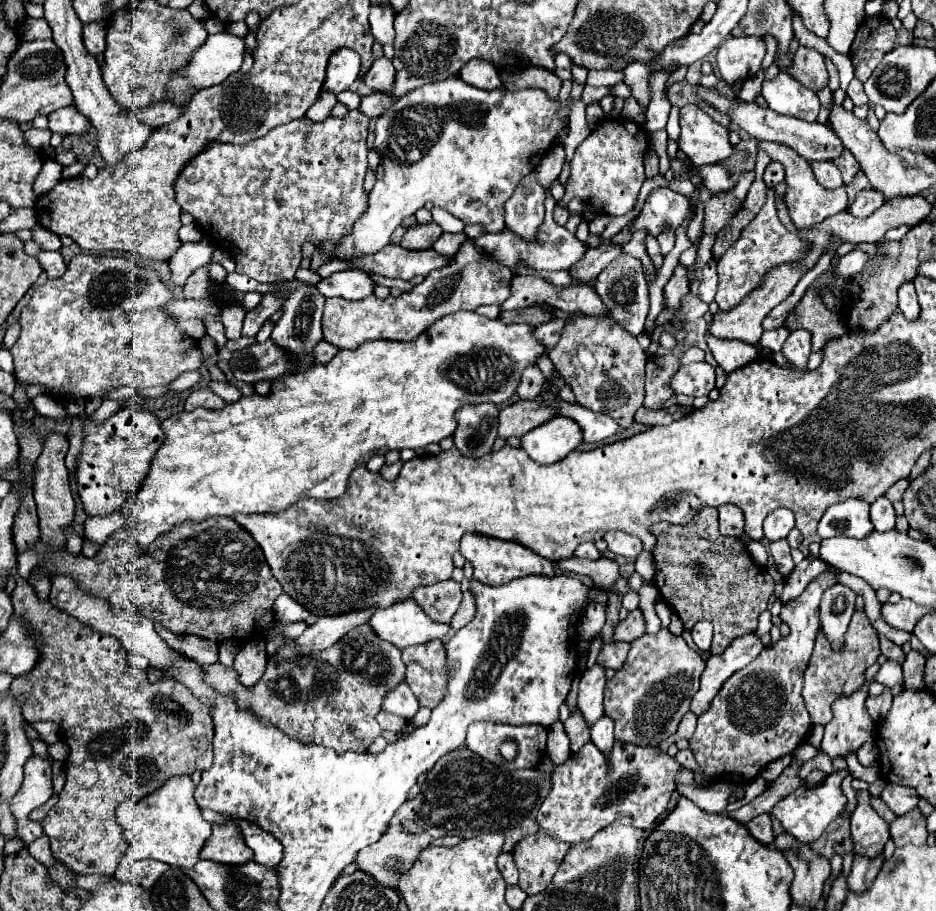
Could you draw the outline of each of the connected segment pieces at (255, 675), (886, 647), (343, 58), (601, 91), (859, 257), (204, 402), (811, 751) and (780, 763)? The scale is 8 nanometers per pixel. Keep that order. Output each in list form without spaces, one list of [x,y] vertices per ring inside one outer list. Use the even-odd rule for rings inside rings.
[[[244,644],[236,656],[236,672],[240,674],[240,682],[244,686],[254,686],[264,670],[266,670],[268,654],[266,654],[266,644]]]
[[[880,636],[880,650],[882,650],[882,654],[888,658],[888,660],[892,660],[892,662],[896,662],[896,664],[904,664],[904,660],[906,660],[906,656],[904,656],[904,650],[898,646],[898,644],[894,644],[894,642],[890,642],[886,636]]]
[[[340,48],[330,56],[328,62],[328,72],[324,80],[324,90],[330,92],[342,92],[348,90],[350,84],[358,78],[360,74],[360,54],[350,50],[350,48]]]
[[[586,86],[580,100],[588,106],[590,102],[596,102],[596,100],[602,100],[604,96],[608,96],[608,88],[594,88],[594,86]]]
[[[854,250],[854,252],[848,252],[844,258],[838,260],[834,272],[836,272],[836,278],[852,278],[854,274],[862,272],[862,266],[866,264],[868,260],[868,254],[866,252],[860,252],[860,250]]]
[[[200,388],[200,390],[194,390],[188,398],[186,398],[186,404],[184,404],[184,410],[190,412],[190,410],[196,410],[196,408],[210,408],[210,410],[220,410],[226,406],[226,400],[216,396],[212,390],[208,388]]]
[[[801,744],[796,747],[793,754],[796,756],[796,760],[803,764],[809,759],[813,758],[818,752],[819,749],[815,748],[814,746],[803,746],[803,744]]]
[[[786,756],[786,758],[780,758],[780,760],[776,760],[776,762],[772,762],[772,764],[768,764],[764,770],[762,770],[762,776],[766,778],[766,780],[776,780],[776,776],[780,776],[780,772],[786,768],[790,764],[790,756]]]

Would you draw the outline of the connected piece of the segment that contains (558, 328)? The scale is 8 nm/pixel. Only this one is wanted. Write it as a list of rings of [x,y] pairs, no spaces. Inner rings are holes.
[[[556,316],[554,320],[536,326],[534,328],[534,338],[540,340],[546,350],[552,350],[560,342],[560,336],[562,336],[562,330],[564,330],[564,324],[566,322],[568,322],[568,318]]]

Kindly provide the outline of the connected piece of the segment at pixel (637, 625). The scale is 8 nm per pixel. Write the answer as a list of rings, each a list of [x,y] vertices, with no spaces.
[[[640,608],[628,612],[626,620],[622,620],[616,626],[614,632],[614,640],[624,640],[624,642],[632,642],[636,638],[640,638],[642,634],[646,634],[646,622],[644,622],[644,614]]]

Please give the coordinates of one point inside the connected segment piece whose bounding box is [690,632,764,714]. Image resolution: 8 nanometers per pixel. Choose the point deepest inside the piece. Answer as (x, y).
(744, 649)

